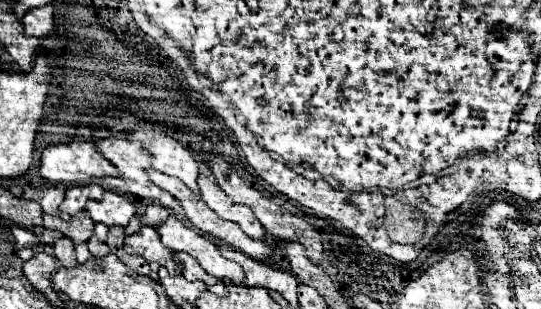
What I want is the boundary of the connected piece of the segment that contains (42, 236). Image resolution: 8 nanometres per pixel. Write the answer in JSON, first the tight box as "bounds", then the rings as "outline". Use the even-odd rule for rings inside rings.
{"bounds":[34,227,62,245],"outline":[[[36,227],[34,233],[36,233],[36,237],[38,237],[42,243],[48,243],[48,245],[52,245],[56,239],[62,237],[62,233],[58,233],[58,231],[50,231],[50,229],[44,229],[44,227]]]}

